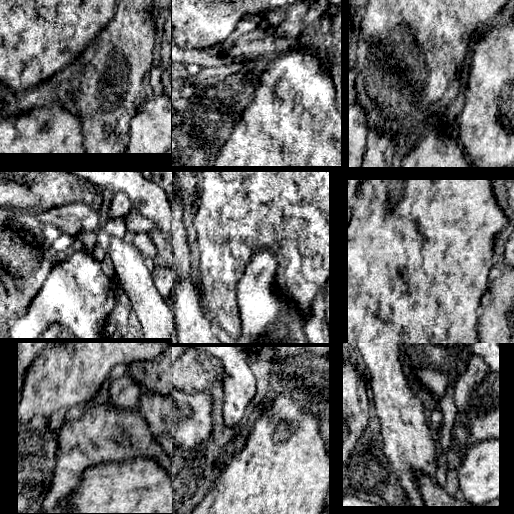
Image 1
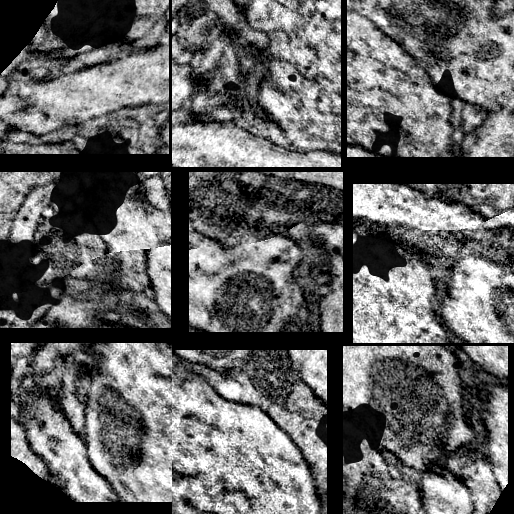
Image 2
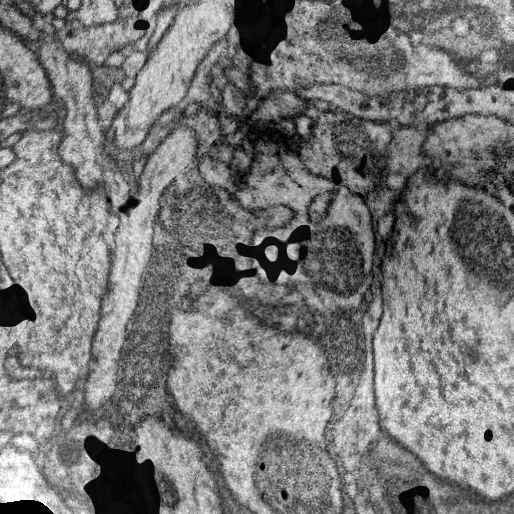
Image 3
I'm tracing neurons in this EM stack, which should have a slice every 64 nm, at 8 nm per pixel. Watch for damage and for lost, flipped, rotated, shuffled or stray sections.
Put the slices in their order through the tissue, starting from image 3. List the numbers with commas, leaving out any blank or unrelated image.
3, 2, 1

